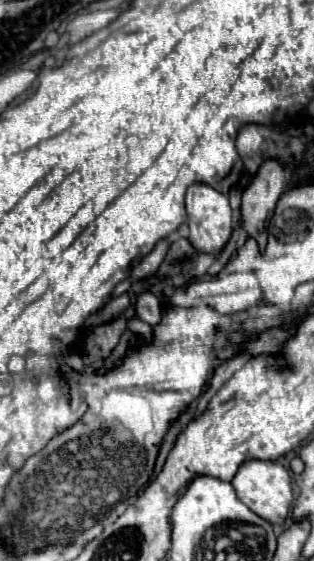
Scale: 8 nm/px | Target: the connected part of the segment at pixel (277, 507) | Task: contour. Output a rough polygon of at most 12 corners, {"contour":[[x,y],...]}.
{"contour":[[246,460],[232,480],[238,498],[272,524],[292,504],[290,472]]}

